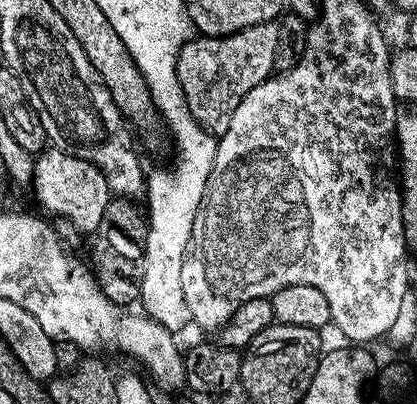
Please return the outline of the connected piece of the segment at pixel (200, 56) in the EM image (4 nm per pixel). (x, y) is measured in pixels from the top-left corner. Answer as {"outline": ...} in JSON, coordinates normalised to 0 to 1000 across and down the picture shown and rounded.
{"outline":[[[635,52],[544,92],[468,89],[446,104],[427,139],[427,191],[448,270],[465,297],[506,334],[547,324],[556,275],[576,265],[576,245],[650,188],[657,119],[667,104],[667,64]]]}

